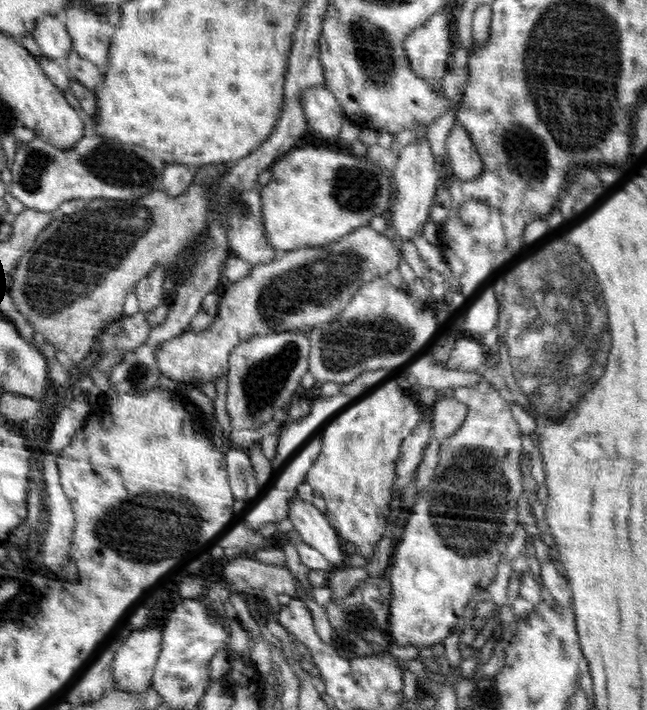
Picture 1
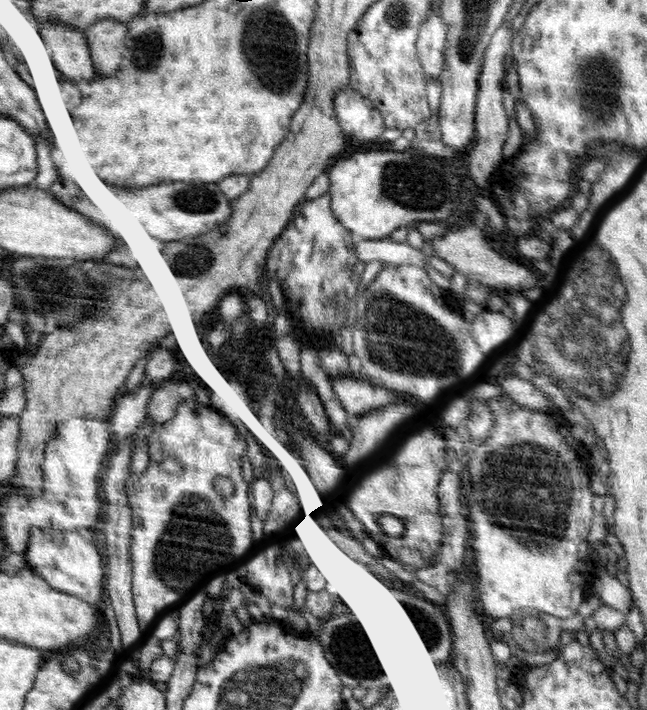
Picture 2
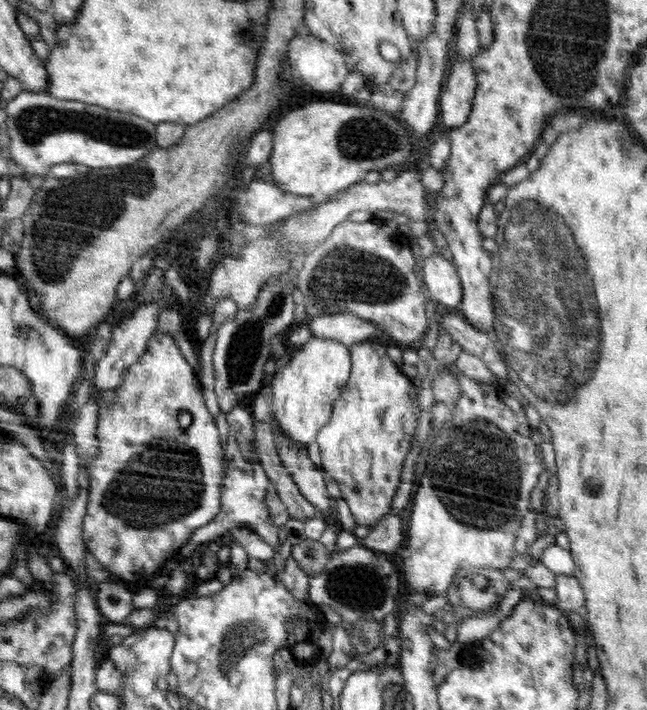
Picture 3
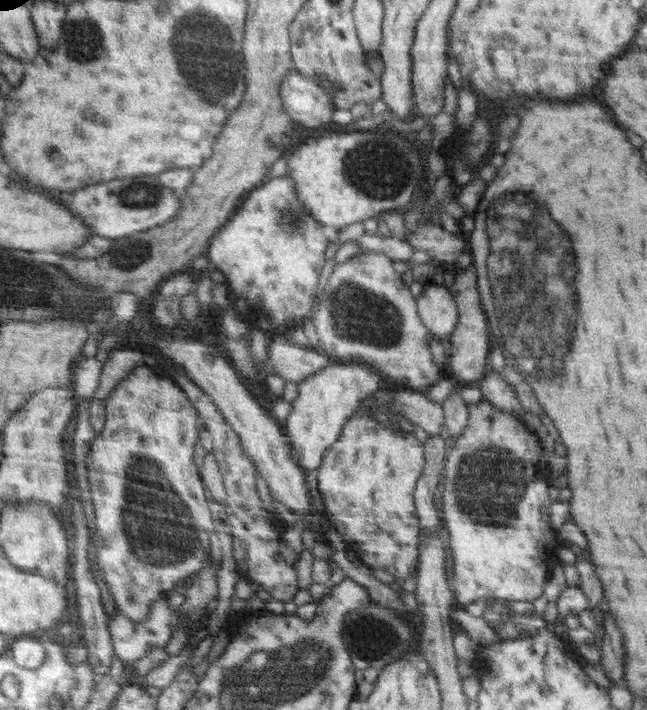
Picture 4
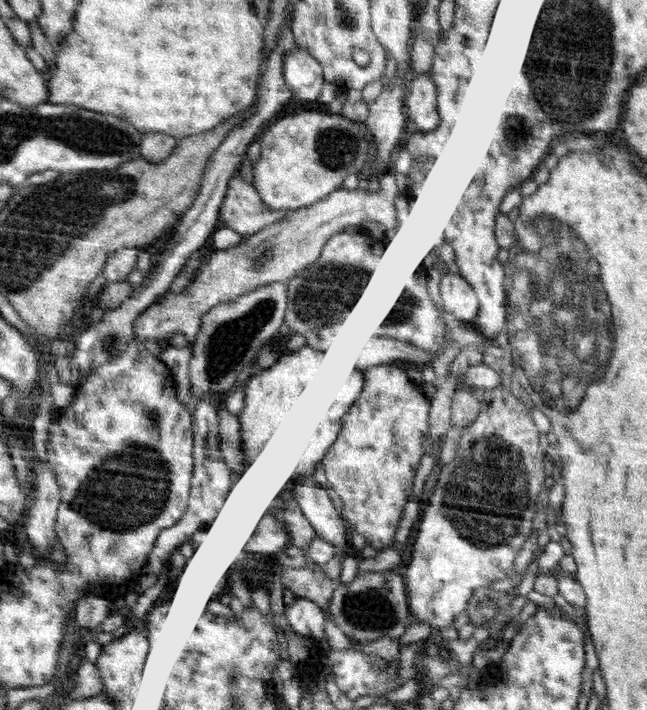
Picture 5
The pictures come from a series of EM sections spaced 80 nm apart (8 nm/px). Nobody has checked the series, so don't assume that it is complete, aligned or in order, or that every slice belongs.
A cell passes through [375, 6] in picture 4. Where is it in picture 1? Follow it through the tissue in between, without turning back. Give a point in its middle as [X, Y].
[430, 48]

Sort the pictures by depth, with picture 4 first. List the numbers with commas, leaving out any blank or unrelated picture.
4, 2, 3, 5, 1

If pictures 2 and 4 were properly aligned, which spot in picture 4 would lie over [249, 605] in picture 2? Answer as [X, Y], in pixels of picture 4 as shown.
[253, 602]

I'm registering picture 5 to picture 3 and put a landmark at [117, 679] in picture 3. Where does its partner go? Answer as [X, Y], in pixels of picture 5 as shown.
[92, 685]

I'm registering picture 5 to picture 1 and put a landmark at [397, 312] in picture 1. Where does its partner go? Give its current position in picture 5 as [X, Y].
[364, 265]

